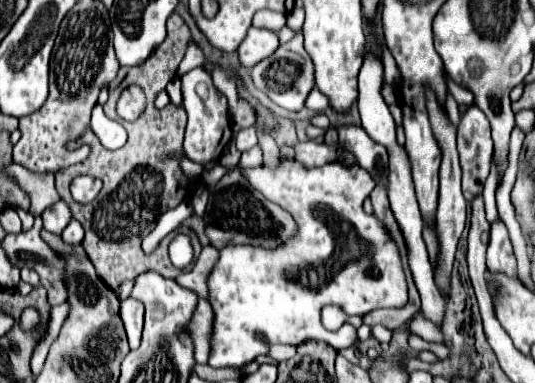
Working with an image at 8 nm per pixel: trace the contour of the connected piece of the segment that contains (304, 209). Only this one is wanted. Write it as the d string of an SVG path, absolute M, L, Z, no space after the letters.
M281 161L275 171L267 167L255 167L243 171L249 183L259 189L269 201L281 205L293 215L299 225L295 239L283 243L275 251L265 251L247 245L229 245L221 249L221 257L209 275L209 301L215 311L213 325L213 347L211 347L211 367L243 367L251 363L257 355L265 355L265 341L269 345L301 345L303 341L325 341L337 351L353 347L357 338L357 329L344 323L337 333L325 331L321 323L321 309L325 305L337 305L345 315L365 315L377 307L403 307L409 301L403 261L399 247L393 241L387 225L375 215L363 211L365 197L376 186L375 180L363 167L343 165L339 161L327 163L323 167L305 169L297 161Z

